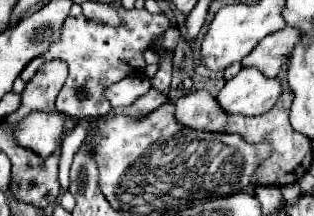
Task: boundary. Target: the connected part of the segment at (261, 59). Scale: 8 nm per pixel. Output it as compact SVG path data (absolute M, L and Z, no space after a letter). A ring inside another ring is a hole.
M284 27L276 33L266 35L252 53L242 59L242 67L256 67L264 77L276 77L284 59L290 53L290 47L298 41L298 31Z

